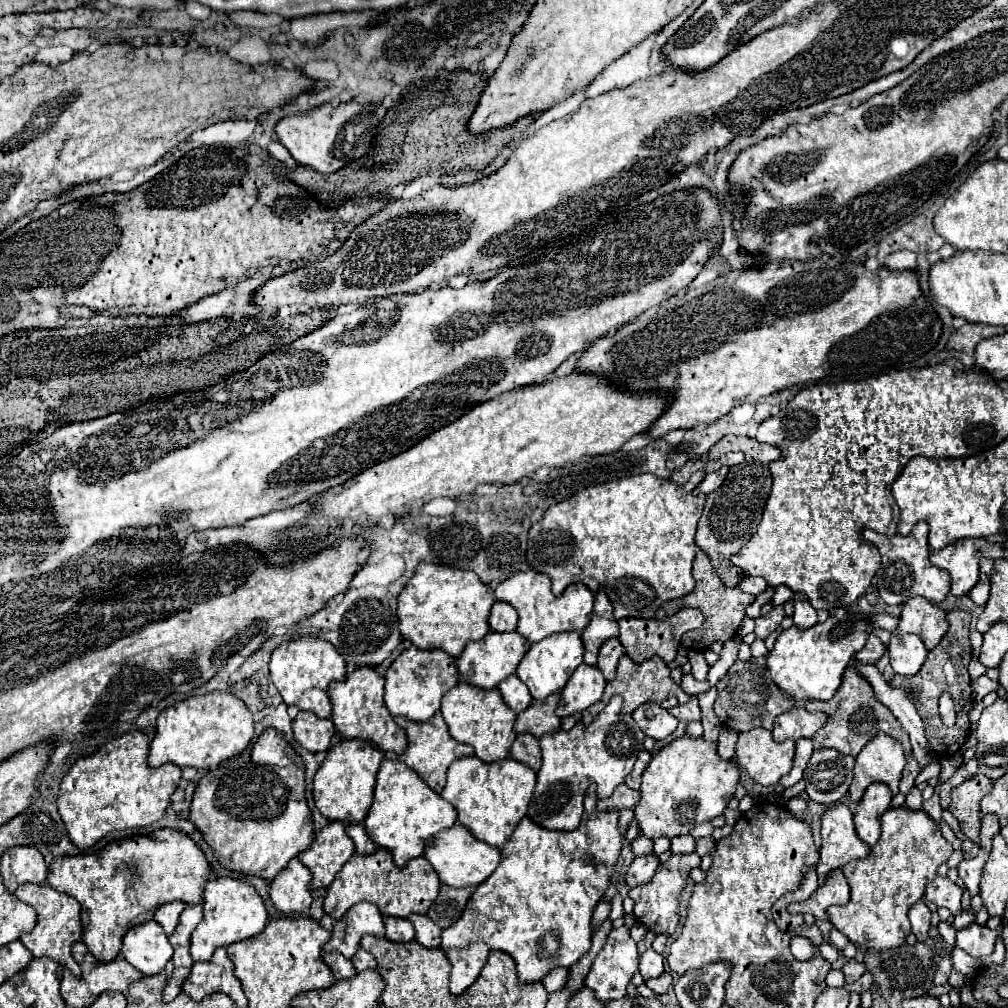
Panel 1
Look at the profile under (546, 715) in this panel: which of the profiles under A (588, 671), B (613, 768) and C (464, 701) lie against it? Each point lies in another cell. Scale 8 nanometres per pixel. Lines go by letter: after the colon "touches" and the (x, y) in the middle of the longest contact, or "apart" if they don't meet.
A: touches (557, 707)
B: touches (549, 733)
C: touches (513, 724)

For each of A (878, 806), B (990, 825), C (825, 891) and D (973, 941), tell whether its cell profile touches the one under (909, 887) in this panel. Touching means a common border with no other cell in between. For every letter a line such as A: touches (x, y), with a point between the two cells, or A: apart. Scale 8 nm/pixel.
A: touches (880, 826)
B: apart
C: touches (849, 895)
D: apart

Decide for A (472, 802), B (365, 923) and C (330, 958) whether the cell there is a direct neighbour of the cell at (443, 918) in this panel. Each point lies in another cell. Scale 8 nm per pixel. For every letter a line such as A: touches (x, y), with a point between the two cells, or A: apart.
A: apart
B: apart
C: apart

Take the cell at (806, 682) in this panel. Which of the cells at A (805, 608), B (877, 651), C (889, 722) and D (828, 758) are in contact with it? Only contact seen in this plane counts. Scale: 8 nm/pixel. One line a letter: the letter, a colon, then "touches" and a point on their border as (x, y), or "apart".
A: touches (806, 628)
B: touches (865, 642)
C: touches (834, 692)
D: apart

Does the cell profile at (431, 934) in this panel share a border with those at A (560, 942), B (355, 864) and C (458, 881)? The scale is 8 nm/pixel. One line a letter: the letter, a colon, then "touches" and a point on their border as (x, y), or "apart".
A: touches (440, 937)
B: touches (416, 913)
C: apart

